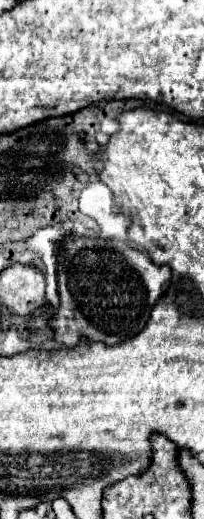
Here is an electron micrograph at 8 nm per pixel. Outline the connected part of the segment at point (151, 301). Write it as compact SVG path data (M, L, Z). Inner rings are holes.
M72 234L62 236L56 268L58 292L62 294L60 300L80 320L78 326L68 326L64 310L60 310L50 320L50 328L56 332L56 338L66 346L74 346L82 338L90 342L104 342L106 346L116 346L136 336L146 326L150 308L166 294L170 286L168 266L154 264L146 252L130 246L128 242L104 238L80 238Z

